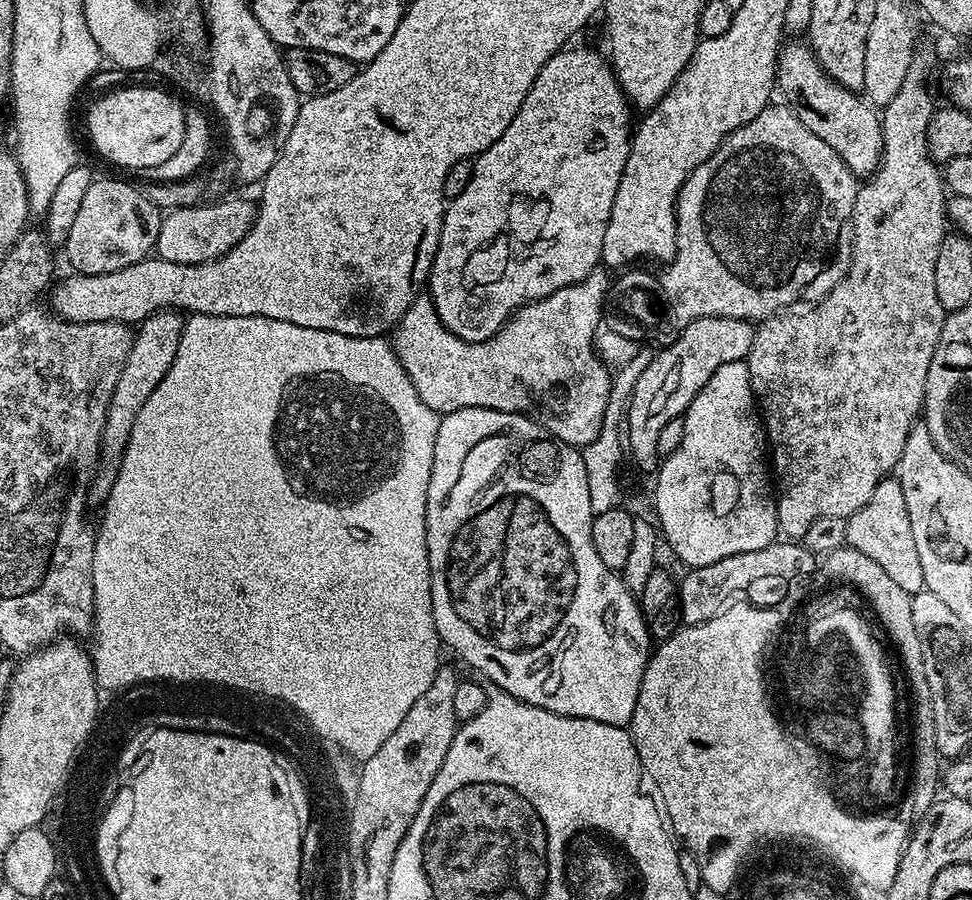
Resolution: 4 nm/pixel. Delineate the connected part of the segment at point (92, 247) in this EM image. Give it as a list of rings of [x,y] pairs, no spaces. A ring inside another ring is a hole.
[[[93,179],[90,190],[86,190],[86,195],[82,198],[82,206],[78,206],[74,226],[70,226],[70,234],[62,245],[62,252],[68,259],[69,266],[72,267],[69,269],[81,276],[114,274],[114,270],[122,270],[126,266],[134,266],[134,262],[149,259],[156,247],[161,219],[161,209],[142,198],[135,183],[127,184],[124,180]]]

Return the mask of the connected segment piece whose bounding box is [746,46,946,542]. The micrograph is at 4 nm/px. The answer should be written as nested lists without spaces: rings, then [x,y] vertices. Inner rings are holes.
[[[917,47],[912,55],[910,70],[906,70],[906,78],[902,86],[890,102],[883,105],[880,125],[882,126],[882,158],[880,159],[879,171],[888,172],[888,184],[879,184],[876,178],[869,179],[859,185],[852,211],[852,261],[846,269],[846,274],[837,279],[833,288],[827,289],[825,298],[821,304],[813,306],[809,312],[801,316],[788,316],[789,314],[777,314],[768,317],[756,328],[756,337],[746,357],[746,363],[750,370],[750,382],[752,394],[756,397],[759,411],[762,413],[764,431],[767,443],[770,445],[770,464],[774,469],[774,484],[778,489],[776,496],[776,513],[778,514],[778,529],[784,532],[789,541],[796,542],[804,537],[806,530],[810,530],[810,524],[827,515],[842,517],[853,516],[866,502],[870,502],[870,494],[881,482],[895,469],[896,464],[902,458],[906,438],[910,430],[921,419],[924,406],[924,391],[926,390],[926,374],[930,370],[930,358],[934,358],[934,350],[940,341],[942,326],[946,319],[946,313],[942,302],[938,302],[938,290],[934,290],[934,262],[938,262],[938,250],[940,243],[946,235],[946,181],[938,167],[937,161],[933,160],[928,152],[928,127],[932,121],[934,103],[932,104],[932,92],[928,89],[928,79],[937,71],[936,52],[932,48]]]

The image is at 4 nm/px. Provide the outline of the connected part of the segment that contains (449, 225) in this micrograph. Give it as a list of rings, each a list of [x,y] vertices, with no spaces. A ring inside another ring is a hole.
[[[568,46],[556,52],[554,58],[550,58],[550,62],[542,66],[538,78],[534,78],[534,86],[530,86],[530,94],[526,94],[518,114],[514,114],[514,122],[506,126],[498,142],[494,142],[472,160],[472,177],[470,182],[466,182],[466,190],[462,190],[462,194],[447,201],[442,234],[428,275],[426,292],[432,297],[438,318],[446,326],[446,330],[450,330],[456,336],[464,337],[464,340],[471,344],[490,339],[492,333],[500,331],[500,327],[523,304],[541,300],[566,286],[582,282],[582,278],[597,271],[601,263],[602,238],[606,238],[606,222],[610,222],[610,206],[614,206],[614,194],[618,194],[618,182],[622,182],[622,170],[626,170],[626,158],[630,154],[632,145],[634,132],[630,125],[633,123],[631,116],[633,113],[630,111],[628,97],[621,90],[616,74],[612,71],[611,63],[605,57],[603,60],[592,48],[572,47]]]

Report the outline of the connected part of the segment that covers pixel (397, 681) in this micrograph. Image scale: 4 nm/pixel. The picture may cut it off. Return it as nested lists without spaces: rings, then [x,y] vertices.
[[[189,315],[184,322],[182,338],[178,342],[178,354],[174,354],[174,362],[170,370],[154,386],[154,394],[142,402],[142,410],[138,410],[138,418],[134,418],[134,430],[130,430],[130,442],[124,451],[122,466],[118,470],[118,478],[114,478],[114,486],[105,498],[102,511],[104,517],[96,528],[96,545],[94,546],[94,566],[92,581],[94,582],[94,637],[96,649],[91,649],[92,668],[96,672],[96,683],[101,689],[118,688],[125,690],[133,684],[139,684],[142,678],[151,676],[170,677],[204,677],[208,680],[227,681],[228,684],[243,685],[244,688],[260,689],[260,692],[272,693],[274,696],[291,700],[296,707],[307,713],[308,719],[316,724],[325,736],[339,740],[340,744],[353,752],[367,755],[380,741],[389,738],[399,723],[405,718],[414,702],[418,700],[426,688],[434,680],[435,672],[442,665],[440,652],[442,645],[440,635],[434,626],[432,613],[432,591],[430,590],[430,562],[426,546],[426,498],[430,486],[430,470],[434,466],[434,438],[438,434],[441,413],[430,410],[422,398],[418,398],[418,390],[414,390],[414,382],[402,370],[402,362],[398,362],[396,352],[384,336],[370,338],[354,338],[346,334],[334,334],[330,330],[310,330],[306,326],[294,326],[294,322],[278,322],[274,318],[261,316],[197,316]]]

